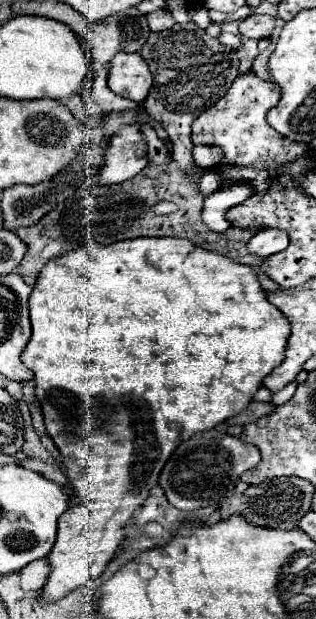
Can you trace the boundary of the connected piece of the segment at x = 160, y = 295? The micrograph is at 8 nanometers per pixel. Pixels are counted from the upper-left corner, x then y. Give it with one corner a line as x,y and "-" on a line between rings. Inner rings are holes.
137,237
113,245
83,245
83,249
71,251
59,259
51,259
41,269
33,293
29,297
29,315
33,325
33,337
29,339
21,361
27,369
35,373
35,393
43,409
45,427
59,449
61,467
71,485
73,499
69,509
59,517
57,539
49,553
51,575
47,585
41,589
41,597
45,601
55,601
65,593
83,587
87,581
99,577
105,571
107,563
113,559
115,551
125,539
127,521
133,519
135,511
145,503
151,487
157,485
159,473
167,463
169,455
179,445
179,441
187,441
197,433
211,431
219,423
225,423
229,417
239,415
243,409
247,409
247,405
253,401
253,395
263,385
263,379
271,373
271,369
283,363
291,327
287,325
283,313
279,313
279,309
269,303
267,293
259,285
255,271
249,265
233,263
223,255
195,247
187,239
173,237

